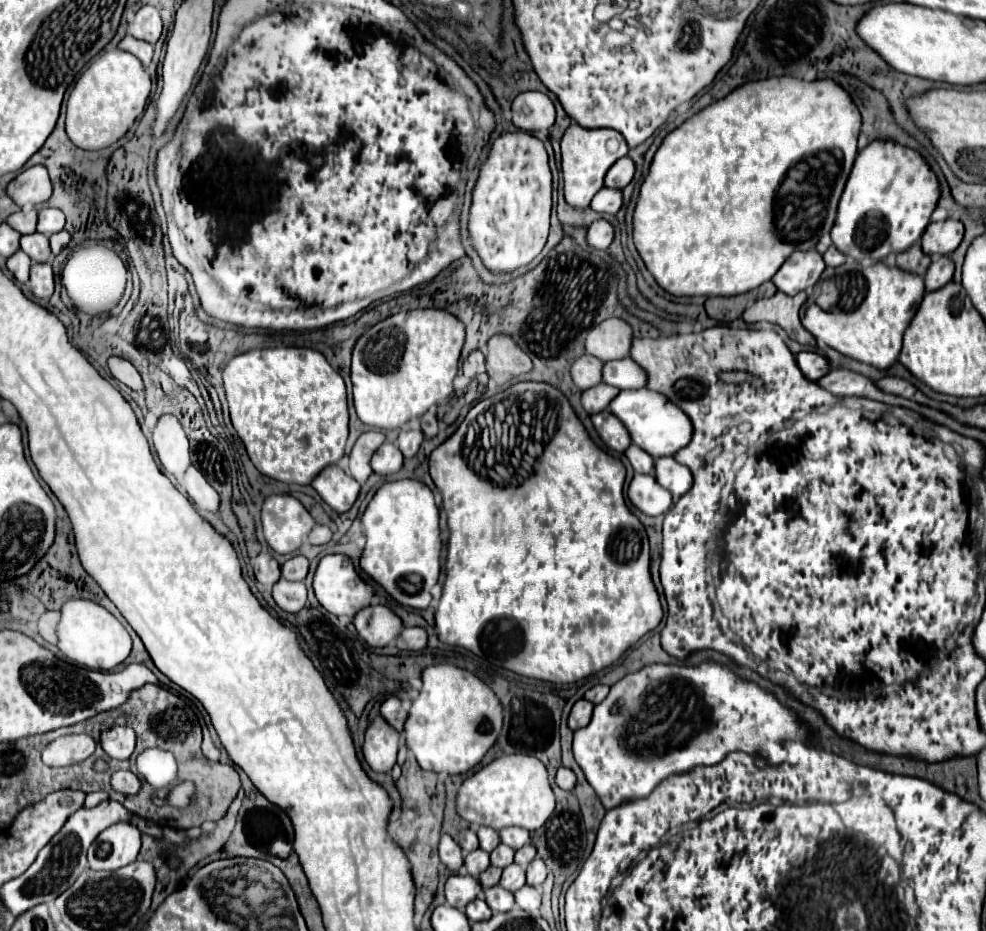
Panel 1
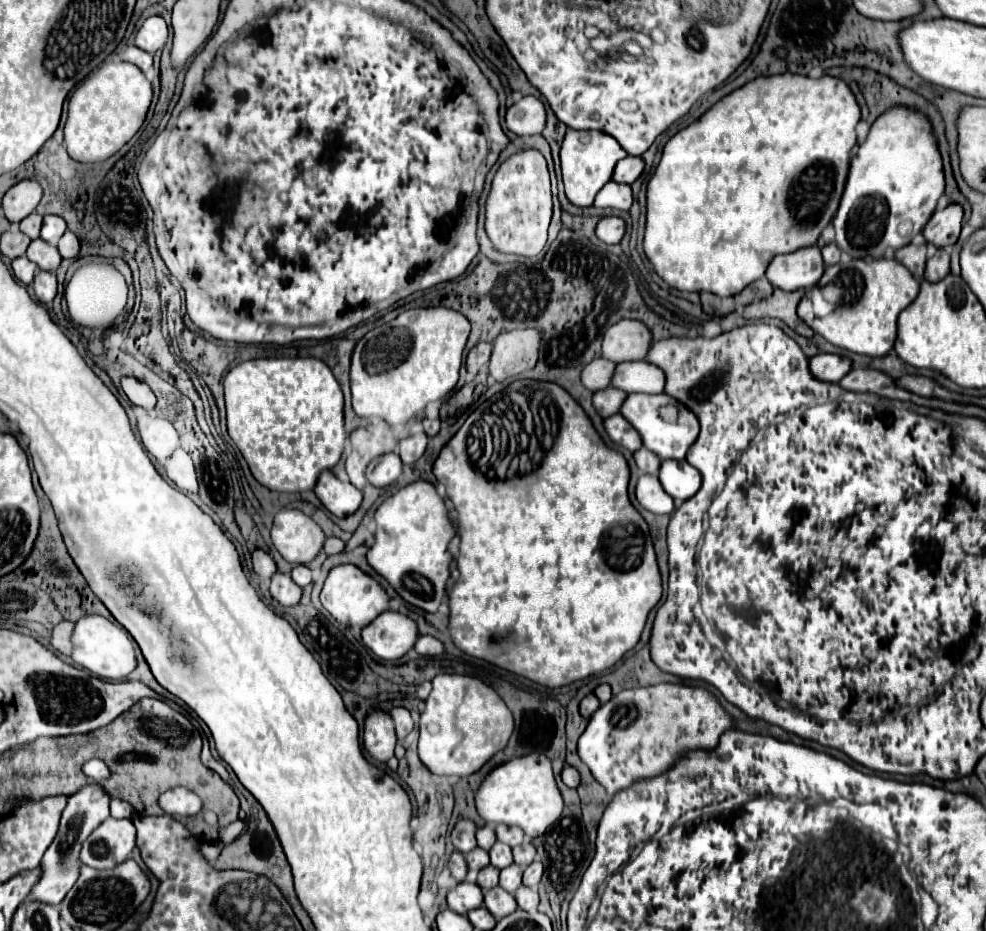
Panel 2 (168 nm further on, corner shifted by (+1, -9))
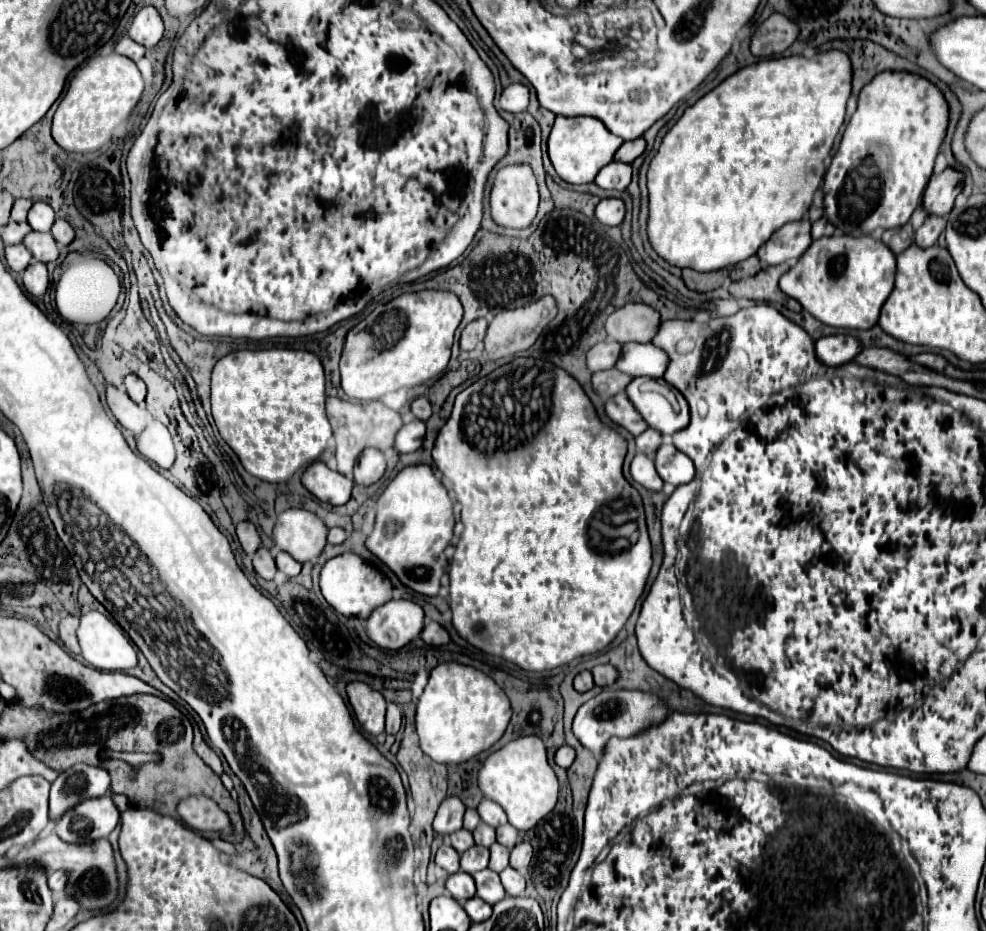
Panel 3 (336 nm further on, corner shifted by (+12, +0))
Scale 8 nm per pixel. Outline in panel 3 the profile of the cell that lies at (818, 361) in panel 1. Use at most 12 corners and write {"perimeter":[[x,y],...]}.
{"perimeter":[[830,335],[816,341],[828,367],[852,361],[862,351],[856,337]]}

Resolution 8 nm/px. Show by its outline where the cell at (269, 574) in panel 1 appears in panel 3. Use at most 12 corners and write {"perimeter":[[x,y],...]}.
{"perimeter":[[250,521],[236,523],[242,549],[252,555],[260,535]]}

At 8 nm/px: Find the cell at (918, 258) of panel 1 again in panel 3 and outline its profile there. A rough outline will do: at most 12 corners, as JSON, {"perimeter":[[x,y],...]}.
{"perimeter":[[910,223],[888,229],[882,235],[896,255],[912,243],[914,229]]}

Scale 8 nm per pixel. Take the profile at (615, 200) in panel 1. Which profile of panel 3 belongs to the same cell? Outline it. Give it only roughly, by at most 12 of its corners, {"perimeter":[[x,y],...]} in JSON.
{"perimeter":[[612,161],[596,175],[602,189],[624,191],[632,167]]}

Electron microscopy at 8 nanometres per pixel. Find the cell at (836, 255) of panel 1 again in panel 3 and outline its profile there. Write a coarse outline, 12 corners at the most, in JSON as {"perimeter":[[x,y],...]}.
{"perimeter":[[822,215],[812,223],[812,239],[834,235],[832,223]]}

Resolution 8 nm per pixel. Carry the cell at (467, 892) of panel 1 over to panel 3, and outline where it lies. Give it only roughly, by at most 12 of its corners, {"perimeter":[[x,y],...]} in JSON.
{"perimeter":[[464,871],[450,875],[446,889],[460,905],[476,895],[474,879]]}

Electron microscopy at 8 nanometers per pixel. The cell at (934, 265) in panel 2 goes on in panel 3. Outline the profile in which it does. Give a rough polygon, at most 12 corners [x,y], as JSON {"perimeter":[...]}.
{"perimeter":[[926,215],[916,229],[916,243],[930,247],[946,227],[944,217]]}

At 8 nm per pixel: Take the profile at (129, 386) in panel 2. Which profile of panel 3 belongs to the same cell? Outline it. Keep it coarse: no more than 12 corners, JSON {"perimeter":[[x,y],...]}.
{"perimeter":[[140,377],[124,379],[126,393],[132,401],[142,403],[146,397],[146,383]]}

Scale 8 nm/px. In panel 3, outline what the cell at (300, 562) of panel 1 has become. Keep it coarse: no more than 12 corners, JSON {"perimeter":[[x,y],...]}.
{"perimeter":[[280,551],[276,567],[284,575],[294,577],[300,573],[302,563],[292,555]]}

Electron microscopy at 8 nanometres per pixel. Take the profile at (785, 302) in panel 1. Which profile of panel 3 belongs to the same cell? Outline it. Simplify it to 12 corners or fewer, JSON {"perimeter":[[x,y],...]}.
{"perimeter":[[788,263],[764,267],[754,277],[732,281],[730,295],[780,303],[802,311],[784,295],[778,279]]}

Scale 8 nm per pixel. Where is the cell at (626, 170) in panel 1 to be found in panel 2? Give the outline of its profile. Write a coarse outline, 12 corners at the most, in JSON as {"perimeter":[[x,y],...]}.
{"perimeter":[[641,158],[619,160],[613,182],[633,184],[643,172]]}

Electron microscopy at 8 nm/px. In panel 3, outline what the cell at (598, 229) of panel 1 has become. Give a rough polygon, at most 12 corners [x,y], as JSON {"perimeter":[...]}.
{"perimeter":[[602,199],[596,219],[620,225],[626,215],[622,199]]}

